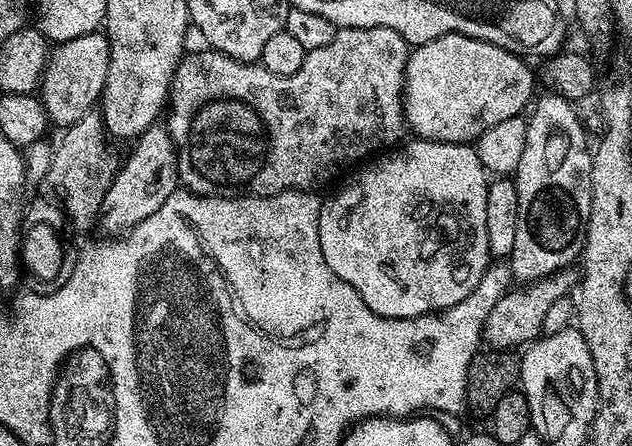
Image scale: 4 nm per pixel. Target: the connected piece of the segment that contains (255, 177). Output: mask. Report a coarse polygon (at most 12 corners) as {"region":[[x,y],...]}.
{"region":[[336,29],[293,76],[203,48],[180,183],[311,192],[409,130],[409,43]]}

